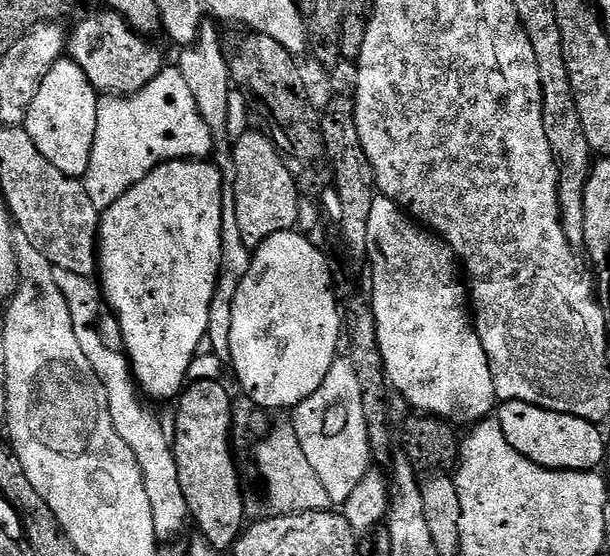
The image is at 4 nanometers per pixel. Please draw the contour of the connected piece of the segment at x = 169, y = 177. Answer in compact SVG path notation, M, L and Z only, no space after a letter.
M211 160L202 161L167 161L160 165L150 175L146 175L122 199L118 199L108 209L100 214L100 228L98 230L98 281L102 286L102 297L106 302L107 308L111 310L117 320L120 321L121 333L124 336L124 346L127 356L130 358L132 372L143 392L149 398L157 397L164 401L167 397L175 398L177 394L185 388L188 381L188 368L190 363L201 352L208 335L208 324L210 323L210 303L214 299L216 290L216 280L220 277L220 256L222 255L222 215L226 198L224 198L223 174Z

